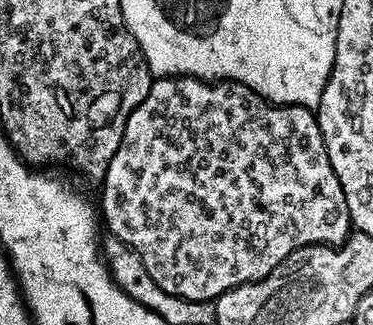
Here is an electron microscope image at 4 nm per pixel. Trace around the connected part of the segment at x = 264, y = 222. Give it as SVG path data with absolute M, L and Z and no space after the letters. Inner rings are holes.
M174 76L157 78L150 83L147 98L135 106L135 110L127 118L127 126L123 130L123 138L119 150L115 150L115 158L111 158L111 166L107 170L99 200L99 212L103 224L117 239L132 248L135 254L147 266L147 274L167 290L167 294L175 294L187 300L216 301L227 290L250 284L252 280L262 280L275 266L279 266L295 250L308 244L339 245L351 235L351 221L347 210L347 198L343 194L343 186L339 186L339 178L335 178L335 170L331 166L331 158L327 154L327 146L323 134L319 130L319 122L312 108L300 108L297 104L270 104L258 92L250 92L247 86L234 84L232 80L206 82L194 76Z

